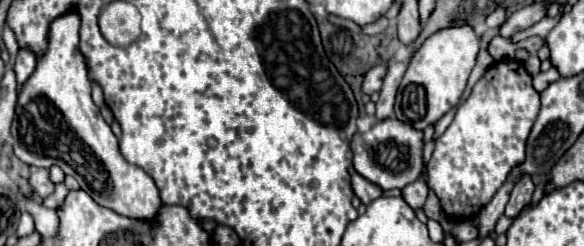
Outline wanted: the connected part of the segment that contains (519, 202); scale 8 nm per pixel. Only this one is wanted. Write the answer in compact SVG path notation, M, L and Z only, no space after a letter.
M525 174L525 176L513 186L513 192L511 192L509 204L507 204L507 208L505 208L505 216L509 216L509 218L517 216L517 214L525 208L525 204L531 200L533 190L535 190L535 184L533 184L531 176Z

